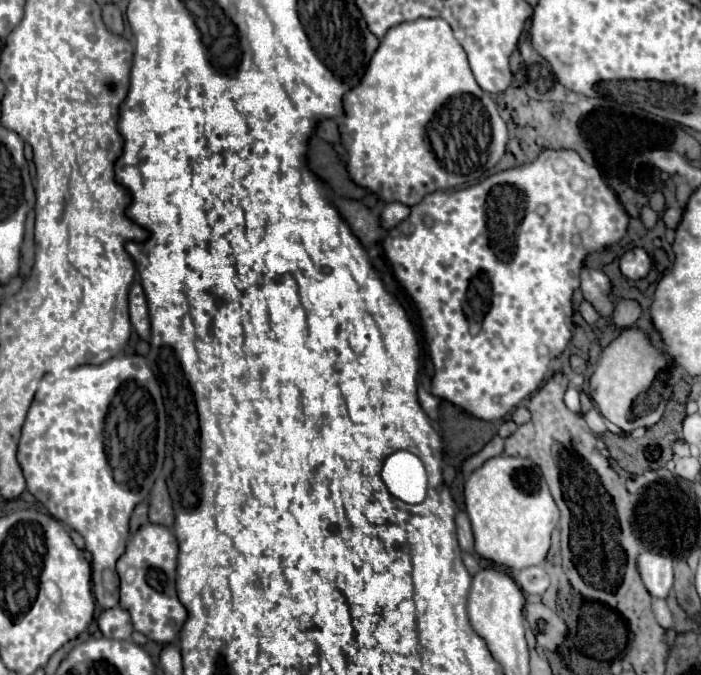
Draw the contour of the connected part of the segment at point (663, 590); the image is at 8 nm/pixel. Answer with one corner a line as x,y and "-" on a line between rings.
643,552
639,556
639,572
645,588
653,598
667,598
673,588
673,560
661,554

